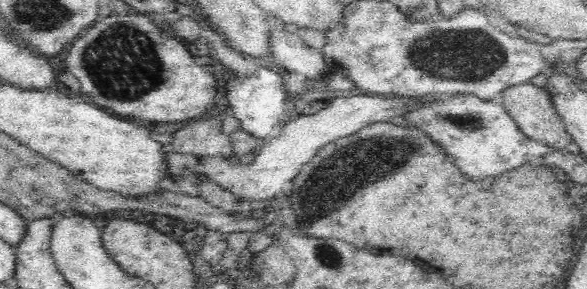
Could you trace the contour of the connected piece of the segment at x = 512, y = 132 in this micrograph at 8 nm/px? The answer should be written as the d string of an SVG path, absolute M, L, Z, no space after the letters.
M473 94L438 96L433 105L403 113L391 123L421 128L435 135L431 138L447 147L447 151L451 151L451 155L459 159L459 167L475 177L491 177L523 163L537 162L553 150L549 144L531 139L519 131L517 123L498 100L483 100Z

